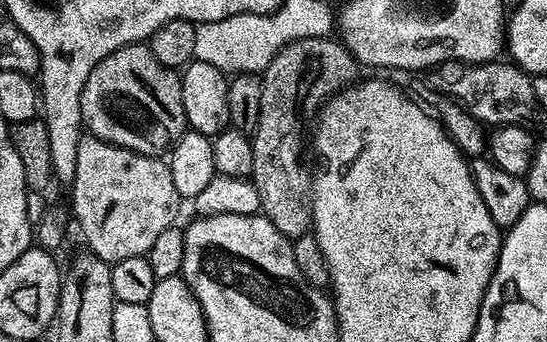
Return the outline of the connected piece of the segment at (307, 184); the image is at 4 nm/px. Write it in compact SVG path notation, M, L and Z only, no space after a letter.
M327 37L290 43L261 72L260 121L252 136L252 178L256 193L260 193L261 214L291 241L311 234L314 223L314 181L302 160L301 121L315 116L328 97L356 81L350 75L354 56L341 42L332 40Z

